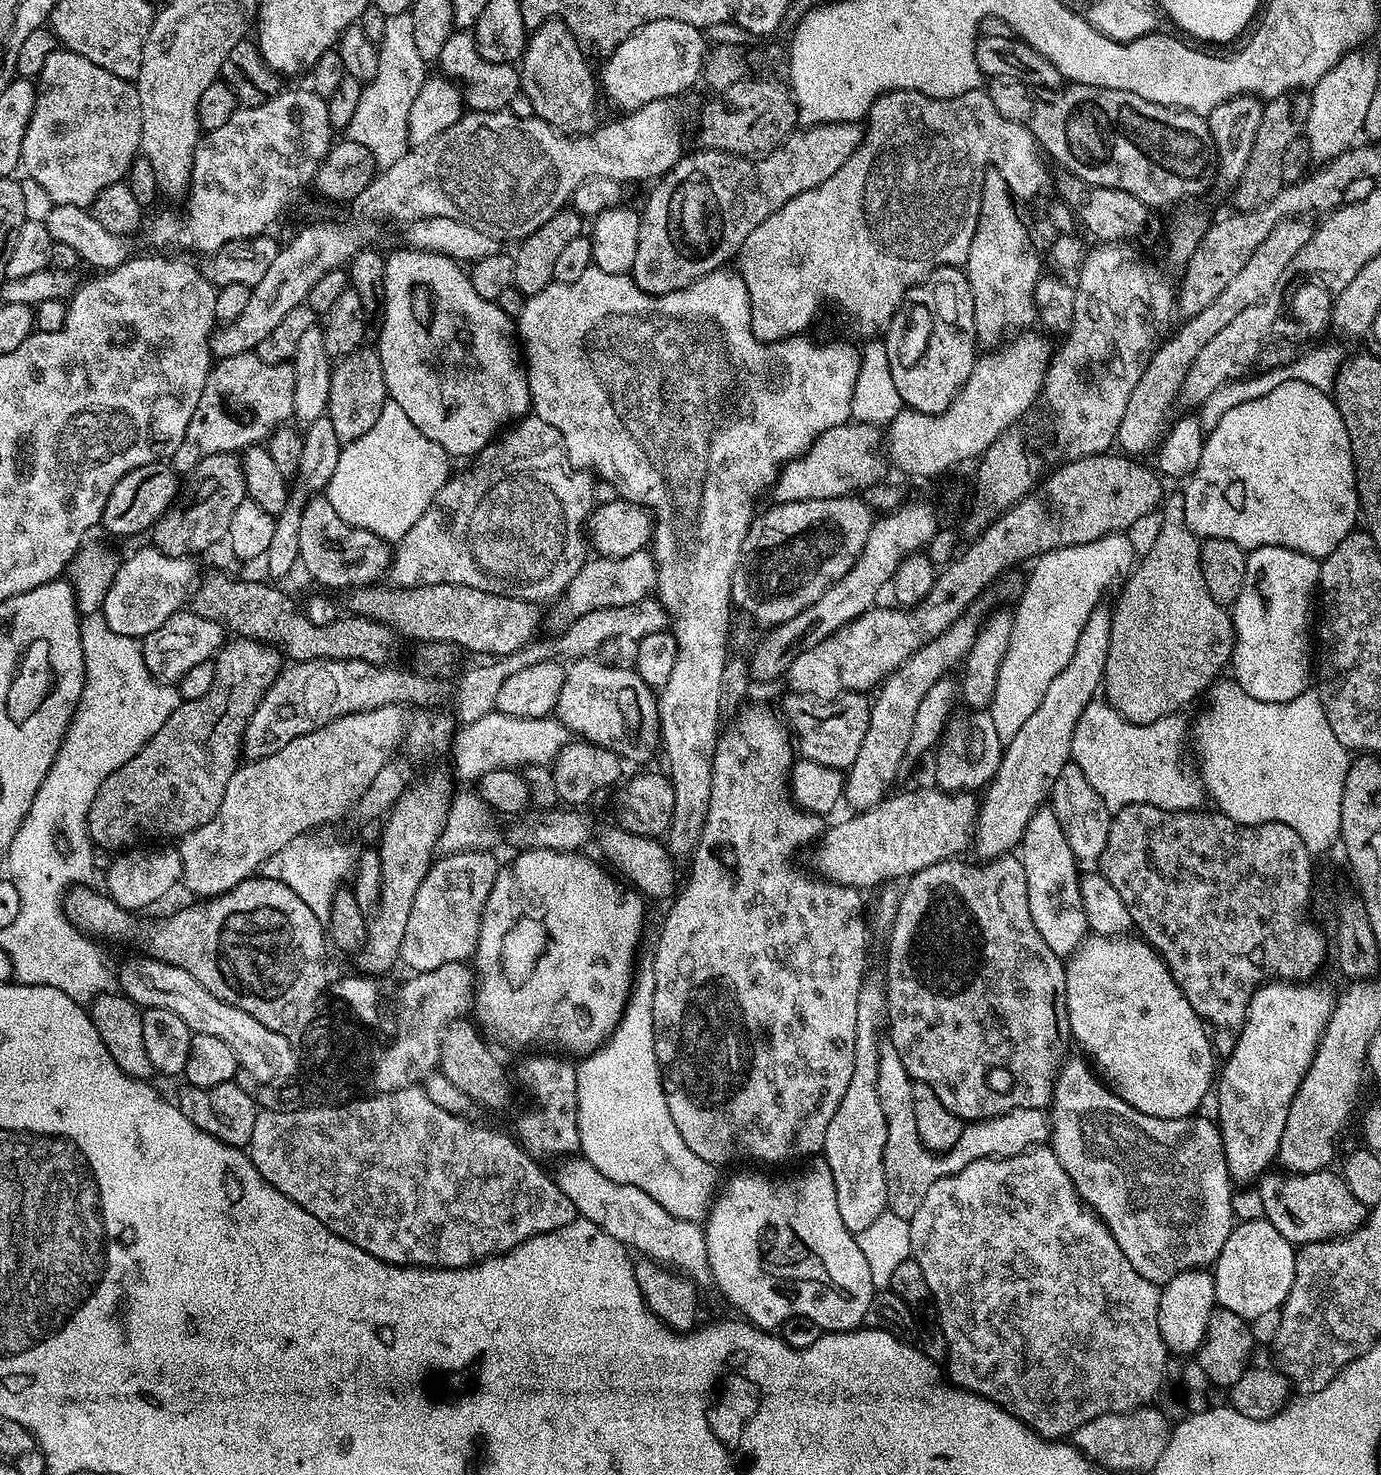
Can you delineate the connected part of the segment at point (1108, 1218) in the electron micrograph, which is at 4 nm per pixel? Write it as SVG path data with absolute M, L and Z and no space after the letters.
M1080 1060L1059 1069L1054 1089L1056 1113L1050 1116L1050 1147L1058 1162L1062 1162L1081 1199L1104 1221L1138 1274L1153 1282L1167 1282L1179 1272L1215 1265L1234 1227L1234 1179L1228 1169L1221 1129L1201 1114L1182 1117L1143 1112L1116 1092L1111 1092Z

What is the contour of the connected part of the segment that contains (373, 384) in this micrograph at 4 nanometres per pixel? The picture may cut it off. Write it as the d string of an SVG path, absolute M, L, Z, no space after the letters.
M353 352L349 356L341 357L335 364L337 366L330 375L326 414L338 441L345 444L358 439L376 424L376 420L383 418L386 393L378 356Z

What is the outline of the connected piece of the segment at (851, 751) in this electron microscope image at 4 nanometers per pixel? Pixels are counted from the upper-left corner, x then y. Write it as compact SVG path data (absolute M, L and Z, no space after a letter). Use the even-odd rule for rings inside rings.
M841 692L839 696L827 702L816 702L812 716L808 716L807 699L796 698L792 712L796 721L794 738L798 743L799 755L814 763L839 770L848 770L858 758L863 739L867 736L868 724L871 722L872 704L863 692ZM800 742L800 744L799 744Z

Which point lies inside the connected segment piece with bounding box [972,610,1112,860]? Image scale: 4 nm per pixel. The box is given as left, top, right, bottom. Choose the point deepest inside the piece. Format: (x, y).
(1034, 760)

